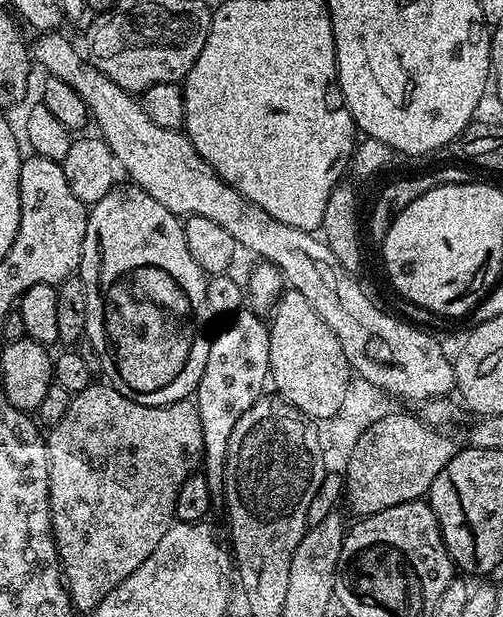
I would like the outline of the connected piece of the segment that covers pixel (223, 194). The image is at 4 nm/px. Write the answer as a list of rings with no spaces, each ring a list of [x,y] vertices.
[[[44,32],[39,37],[40,39],[36,43],[34,41],[31,43],[31,57],[35,63],[46,68],[48,75],[58,80],[66,80],[66,84],[70,84],[70,88],[74,88],[74,92],[78,92],[78,96],[82,96],[82,100],[86,100],[91,121],[94,126],[96,122],[97,128],[100,129],[97,130],[99,137],[103,138],[109,146],[119,169],[121,171],[124,169],[132,177],[129,179],[135,185],[150,196],[154,196],[154,200],[158,200],[158,204],[162,204],[162,208],[166,208],[172,214],[177,216],[206,216],[206,220],[214,220],[214,224],[226,228],[226,232],[230,232],[230,236],[234,236],[236,243],[243,249],[248,250],[257,259],[275,265],[283,275],[283,281],[291,289],[302,292],[302,296],[306,296],[306,300],[310,300],[314,312],[318,312],[318,316],[322,316],[322,320],[326,320],[326,324],[330,324],[330,332],[334,332],[334,336],[338,336],[343,351],[346,352],[348,364],[353,371],[379,391],[388,392],[398,398],[417,402],[417,404],[431,401],[433,398],[443,398],[453,393],[456,385],[456,368],[453,359],[444,355],[444,350],[440,347],[440,342],[436,336],[429,333],[427,329],[413,326],[403,317],[397,316],[395,318],[394,315],[387,314],[352,279],[355,277],[340,263],[338,256],[334,256],[334,252],[330,252],[323,237],[317,236],[310,230],[290,228],[290,224],[282,224],[282,220],[274,220],[274,216],[270,216],[270,212],[266,212],[266,208],[258,208],[258,204],[246,200],[246,196],[242,196],[242,192],[238,192],[233,186],[228,186],[222,180],[222,176],[218,176],[218,172],[214,172],[214,168],[210,168],[210,164],[206,164],[206,160],[202,160],[202,156],[196,151],[187,134],[180,130],[162,128],[159,124],[154,124],[154,120],[150,120],[150,116],[146,116],[143,101],[139,97],[129,94],[127,90],[118,88],[118,84],[114,84],[114,80],[106,77],[99,68],[92,65],[81,51],[80,55],[72,47],[70,39],[63,38],[60,32]]]

